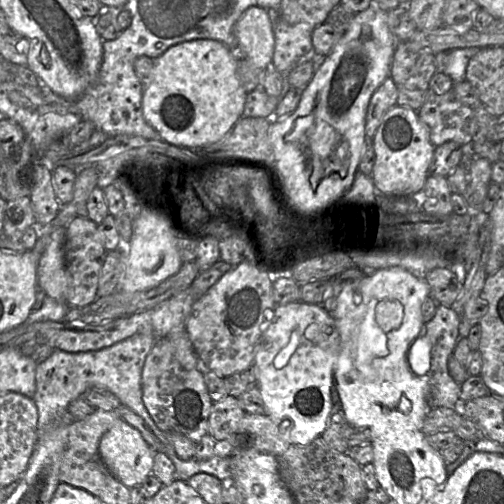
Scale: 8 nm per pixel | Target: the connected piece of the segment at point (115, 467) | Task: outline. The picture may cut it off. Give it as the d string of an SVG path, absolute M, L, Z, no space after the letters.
M122 419L102 436L99 454L110 473L128 488L141 486L152 475L154 449Z

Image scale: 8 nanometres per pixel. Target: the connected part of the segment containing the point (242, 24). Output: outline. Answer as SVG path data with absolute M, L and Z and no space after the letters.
M262 7L248 8L234 26L242 52L259 70L272 64L275 38L268 11Z

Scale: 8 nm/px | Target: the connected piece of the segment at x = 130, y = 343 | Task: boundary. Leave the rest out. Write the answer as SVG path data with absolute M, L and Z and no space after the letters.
M137 333L129 338L115 343L114 345L100 350L77 353L54 350L50 357L48 357L45 361L39 363L36 367L36 391L32 399L38 411L37 430L39 433L39 439L40 436L44 432L49 430L54 424L61 423L68 419L67 408L73 400L81 397L87 389L93 386L97 386L107 389L111 393L116 395L122 405L127 406L139 417L141 417L144 423L147 422L154 435L162 444L170 444L167 441L166 436L167 434L173 433L165 433L156 426L155 422L148 413L142 399L142 369L145 359L157 339L158 338L156 338L152 333Z

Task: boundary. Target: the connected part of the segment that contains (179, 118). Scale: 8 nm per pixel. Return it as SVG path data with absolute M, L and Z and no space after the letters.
M195 39L184 41L168 48L162 55L154 59L154 65L150 74L150 81L143 90L142 112L146 122L153 127L159 136L166 142L178 147L201 148L221 140L243 116L244 103L247 92L245 91L237 68L236 55L222 42L212 39Z

